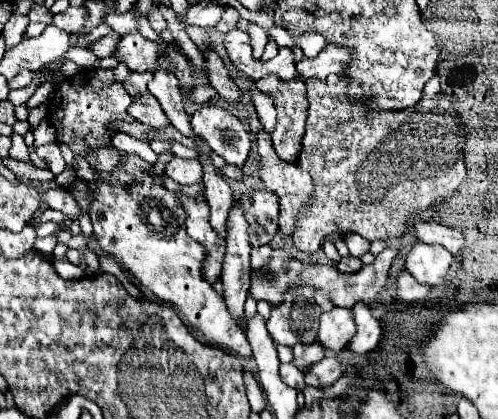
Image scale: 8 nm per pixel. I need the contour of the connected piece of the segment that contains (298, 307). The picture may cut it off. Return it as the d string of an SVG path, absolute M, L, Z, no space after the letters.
M307 284L289 286L283 294L283 302L271 308L267 330L277 344L295 346L297 342L315 342L321 312L315 302L315 288Z

